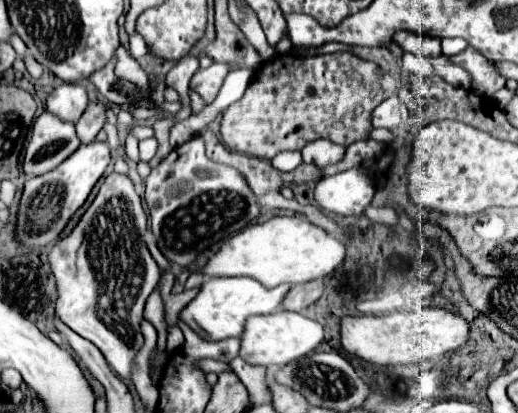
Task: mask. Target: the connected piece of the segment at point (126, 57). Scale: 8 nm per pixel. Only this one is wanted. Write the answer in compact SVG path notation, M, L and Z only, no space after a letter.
M119 47L117 53L115 53L115 57L117 57L115 75L117 75L119 79L133 81L133 85L137 85L137 87L149 87L145 71L143 71L141 65L125 51L125 47Z

